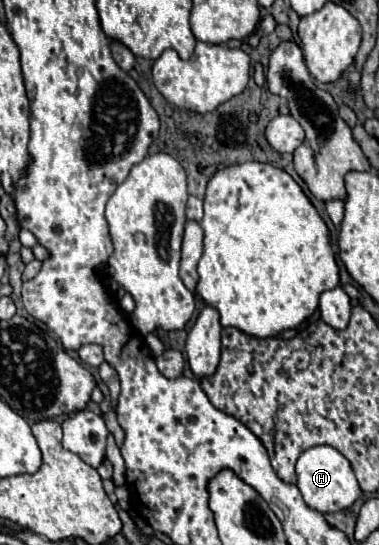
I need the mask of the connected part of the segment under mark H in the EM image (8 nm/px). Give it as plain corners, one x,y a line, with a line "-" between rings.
313,446
305,450
299,456
295,470
297,470
297,488
301,490
305,504
321,514
345,510
361,496
361,488
357,484
349,460
331,446

